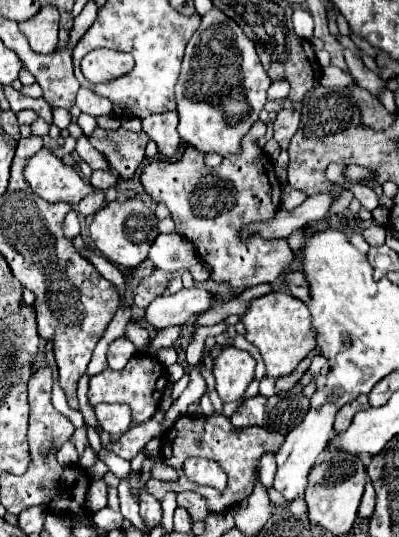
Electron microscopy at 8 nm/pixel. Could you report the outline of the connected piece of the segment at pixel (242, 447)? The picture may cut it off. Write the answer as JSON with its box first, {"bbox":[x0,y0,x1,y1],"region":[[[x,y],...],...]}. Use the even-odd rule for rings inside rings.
{"bbox":[146,414,284,512],"region":[[[220,414],[202,416],[202,418],[182,416],[164,434],[164,440],[162,440],[162,452],[166,454],[164,462],[178,472],[178,480],[176,482],[156,482],[156,480],[150,480],[150,482],[146,482],[146,490],[148,490],[148,494],[156,496],[158,500],[162,500],[162,496],[168,494],[168,492],[176,492],[176,494],[186,492],[186,490],[198,492],[198,494],[202,494],[206,498],[206,504],[208,504],[210,512],[224,512],[230,506],[234,506],[236,502],[242,502],[252,492],[252,488],[254,488],[254,468],[258,464],[258,458],[264,452],[276,452],[276,448],[280,448],[282,442],[284,442],[284,436],[280,436],[280,432],[272,432],[272,430],[266,430],[266,428],[260,428],[260,426],[232,428],[230,420],[226,416],[220,416]],[[196,440],[202,442],[202,444],[196,446]],[[190,456],[202,456],[202,458],[216,460],[224,468],[224,472],[228,474],[228,486],[224,490],[224,496],[222,496],[222,492],[218,492],[214,488],[194,486],[192,482],[188,482],[184,478],[182,464]]]}

